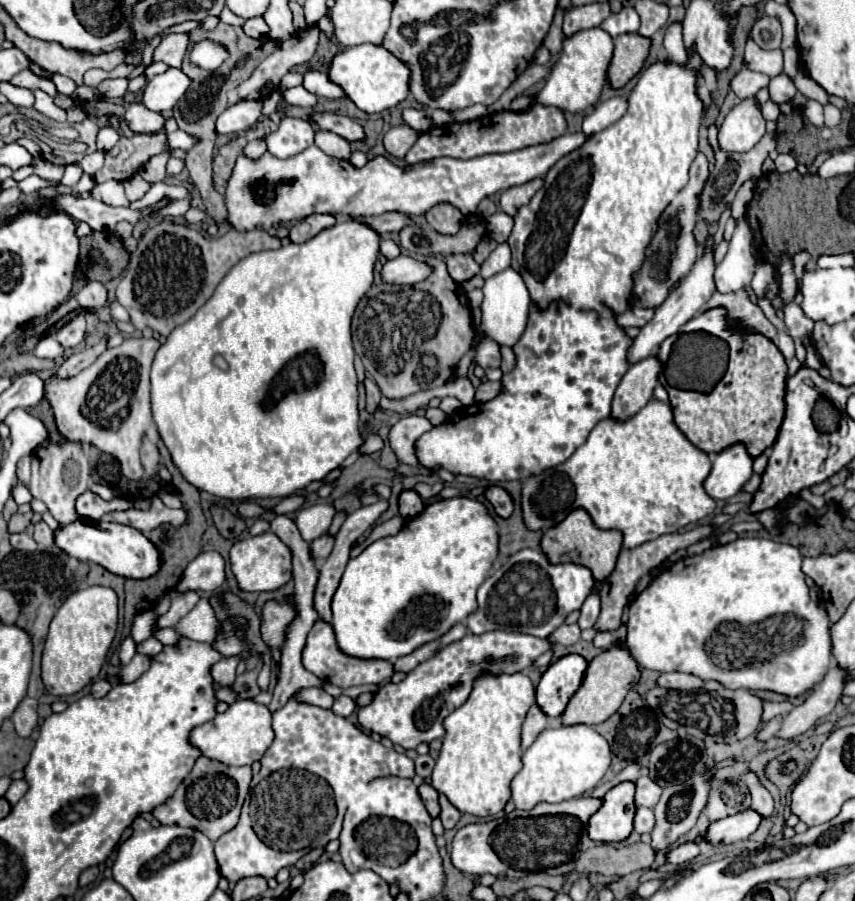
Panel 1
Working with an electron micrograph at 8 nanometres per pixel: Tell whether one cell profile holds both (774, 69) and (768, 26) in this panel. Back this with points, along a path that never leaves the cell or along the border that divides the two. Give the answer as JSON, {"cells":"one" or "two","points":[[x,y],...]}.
{"cells":"two","points":[[750,36],[752,36],[753,41],[755,41],[755,43],[757,43],[757,45],[761,47],[761,49],[763,50],[770,51],[780,48]]}

